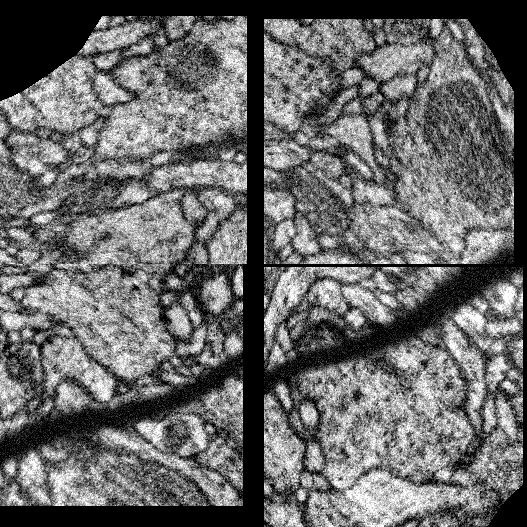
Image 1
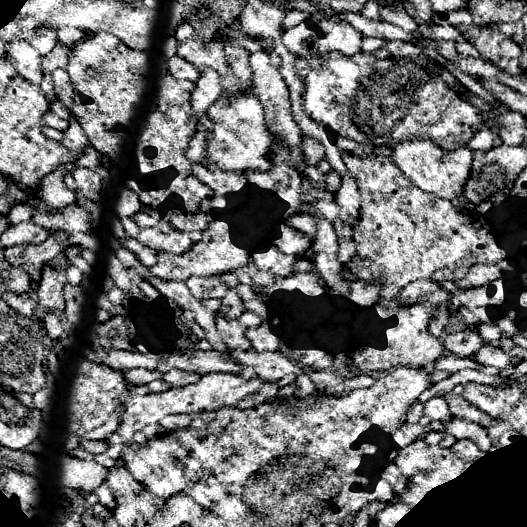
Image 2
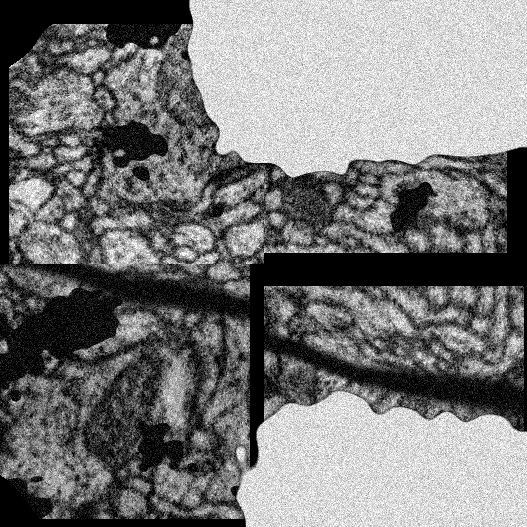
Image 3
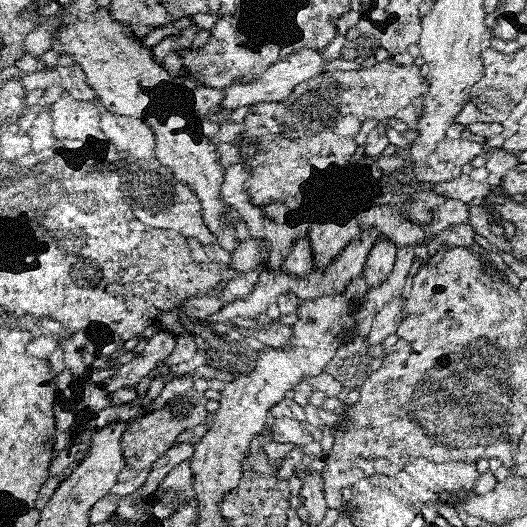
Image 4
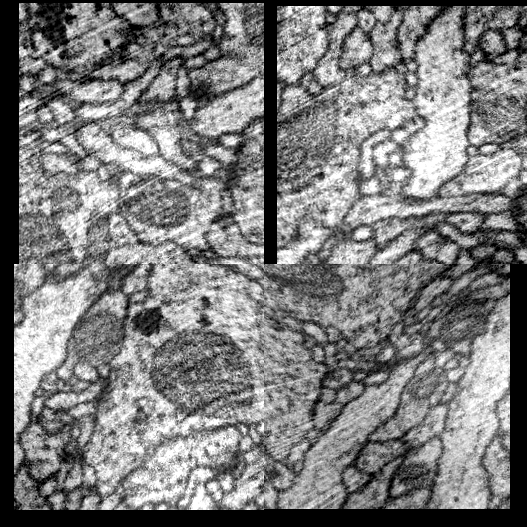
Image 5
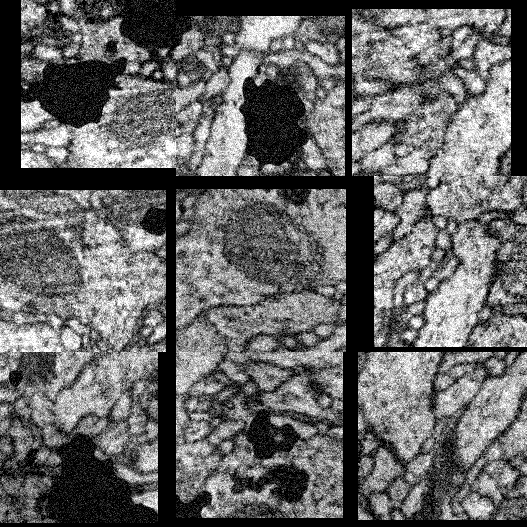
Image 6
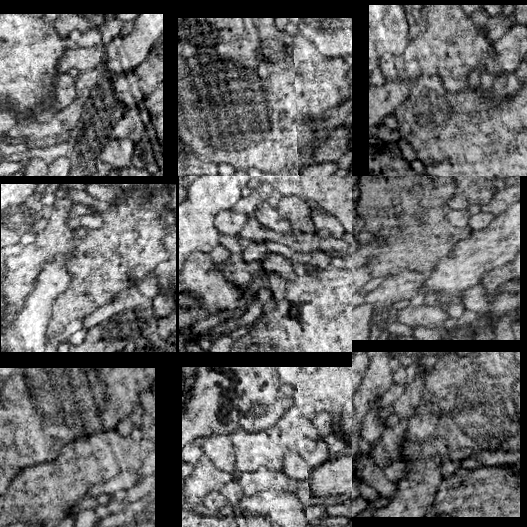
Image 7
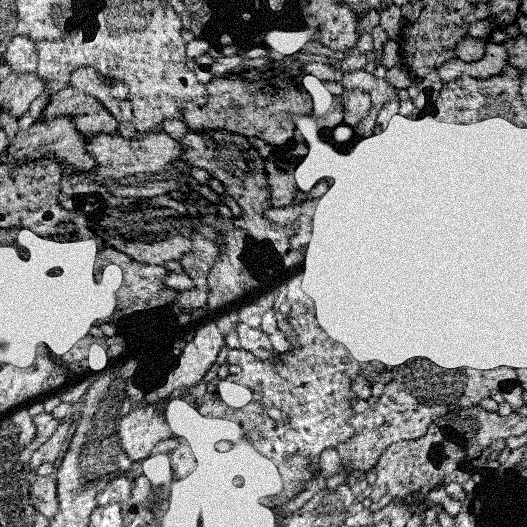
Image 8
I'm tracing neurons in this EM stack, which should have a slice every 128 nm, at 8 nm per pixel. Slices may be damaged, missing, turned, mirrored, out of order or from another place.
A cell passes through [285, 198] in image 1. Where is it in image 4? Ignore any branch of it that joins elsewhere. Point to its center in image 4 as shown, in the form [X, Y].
[278, 337]

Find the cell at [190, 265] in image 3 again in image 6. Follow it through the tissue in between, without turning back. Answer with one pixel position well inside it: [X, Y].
[489, 53]

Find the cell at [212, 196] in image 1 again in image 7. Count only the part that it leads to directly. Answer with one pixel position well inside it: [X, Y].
[230, 223]

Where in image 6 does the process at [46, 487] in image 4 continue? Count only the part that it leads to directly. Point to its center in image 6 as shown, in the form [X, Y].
[419, 466]

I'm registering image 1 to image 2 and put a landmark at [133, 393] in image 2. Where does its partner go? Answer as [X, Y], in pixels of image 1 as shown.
[370, 162]

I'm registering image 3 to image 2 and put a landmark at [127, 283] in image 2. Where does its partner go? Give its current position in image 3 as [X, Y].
[341, 214]

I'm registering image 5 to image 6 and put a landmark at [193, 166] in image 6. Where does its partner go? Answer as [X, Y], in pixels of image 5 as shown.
[434, 474]

